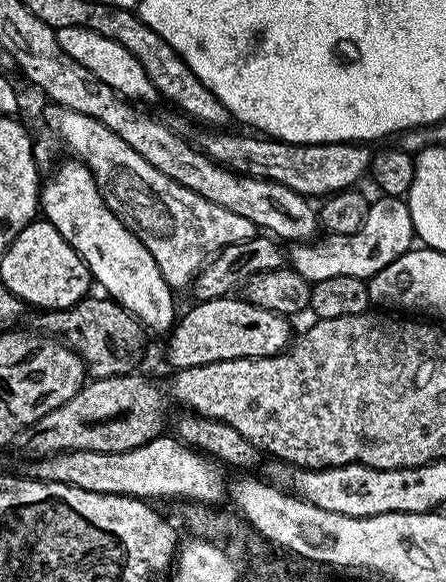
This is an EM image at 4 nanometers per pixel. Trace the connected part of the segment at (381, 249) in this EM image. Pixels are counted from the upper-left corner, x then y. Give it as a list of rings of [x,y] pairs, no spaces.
[[[384,196],[378,197],[378,199],[378,202],[374,201],[370,205],[365,222],[359,228],[359,232],[354,234],[329,234],[325,236],[325,239],[322,237],[314,242],[296,243],[290,249],[293,251],[290,252],[289,250],[287,254],[292,269],[298,270],[311,284],[319,280],[331,280],[331,276],[355,276],[368,280],[374,278],[379,272],[383,272],[383,268],[387,268],[387,264],[399,260],[399,256],[403,256],[407,251],[414,249],[415,235],[411,224],[408,201],[405,198],[386,198]]]

